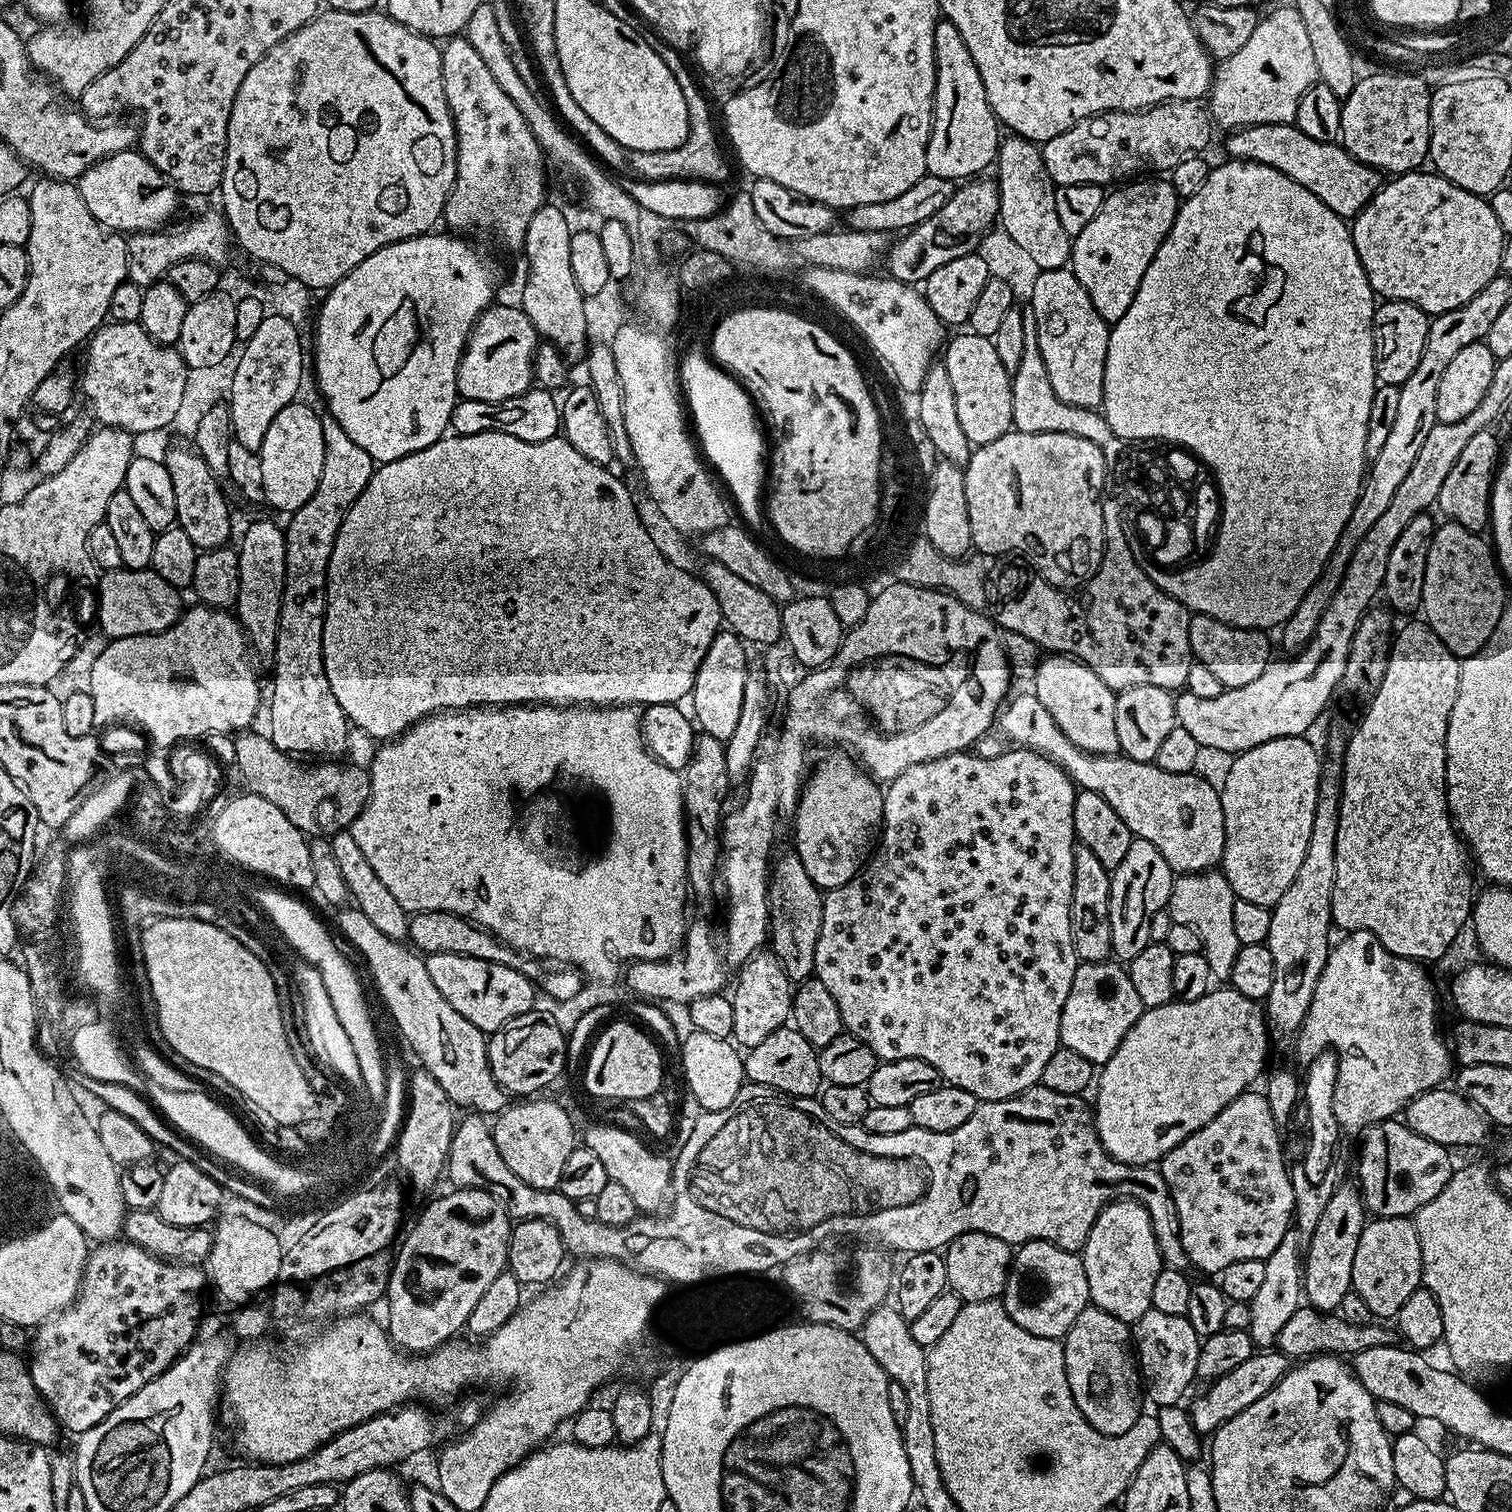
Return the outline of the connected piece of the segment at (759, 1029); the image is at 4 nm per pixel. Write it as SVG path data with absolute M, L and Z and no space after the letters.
M761 950L755 952L745 964L739 965L737 974L734 976L734 984L736 980L736 989L730 992L730 999L734 1006L734 1030L731 1039L735 1041L741 1049L747 1050L758 1046L758 1042L770 1038L770 1034L774 1034L774 1030L785 1027L789 1023L792 1014L792 994L794 991L793 981L788 979L786 970L782 970L782 962L778 962L778 958L771 950Z

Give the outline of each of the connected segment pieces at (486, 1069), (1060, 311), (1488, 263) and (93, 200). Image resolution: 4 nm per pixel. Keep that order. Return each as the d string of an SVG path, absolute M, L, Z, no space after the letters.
M344 906L340 912L340 932L360 951L368 963L368 972L380 991L380 1000L388 1007L396 1028L408 1039L408 1044L420 1055L423 1069L438 1080L438 1085L452 1100L453 1105L476 1114L499 1114L509 1103L509 1093L492 1077L488 1061L488 1042L485 1033L466 1022L430 979L430 970L424 965L425 957L417 954L407 943L391 940L377 930L355 906Z
M1067 267L1054 270L1040 270L1035 273L1036 281L1032 284L1032 308L1030 314L1036 323L1038 350L1042 350L1042 362L1046 362L1046 374L1054 394L1070 406L1099 409L1104 402L1104 375L1106 374L1106 350L1110 325L1104 321L1102 314L1094 310L1090 294L1078 282L1078 278Z
M1424 171L1396 174L1389 184L1381 183L1374 198L1355 216L1350 227L1354 250L1358 250L1366 278L1377 297L1410 302L1432 316L1441 316L1446 310L1470 302L1482 286L1498 275L1506 237L1485 197L1454 186L1435 171Z
M139 150L115 152L90 166L78 177L78 187L86 210L94 214L98 223L121 234L133 232L156 232L176 212L182 199L175 184L172 184L151 164Z

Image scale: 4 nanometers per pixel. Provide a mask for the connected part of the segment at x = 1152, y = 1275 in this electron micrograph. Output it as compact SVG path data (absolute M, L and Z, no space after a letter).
M1113 1200L1100 1212L1080 1257L1090 1287L1090 1302L1132 1326L1152 1306L1154 1283L1164 1267L1149 1212L1136 1200Z

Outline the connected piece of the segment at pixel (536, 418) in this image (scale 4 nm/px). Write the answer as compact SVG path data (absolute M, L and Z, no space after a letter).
M533 386L528 391L518 394L514 398L506 398L502 402L478 402L477 400L457 399L450 428L455 435L469 436L470 434L482 434L483 432L501 432L510 434L514 438L522 438L522 442L546 442L554 438L562 428L562 408L555 400L553 393L547 388Z

